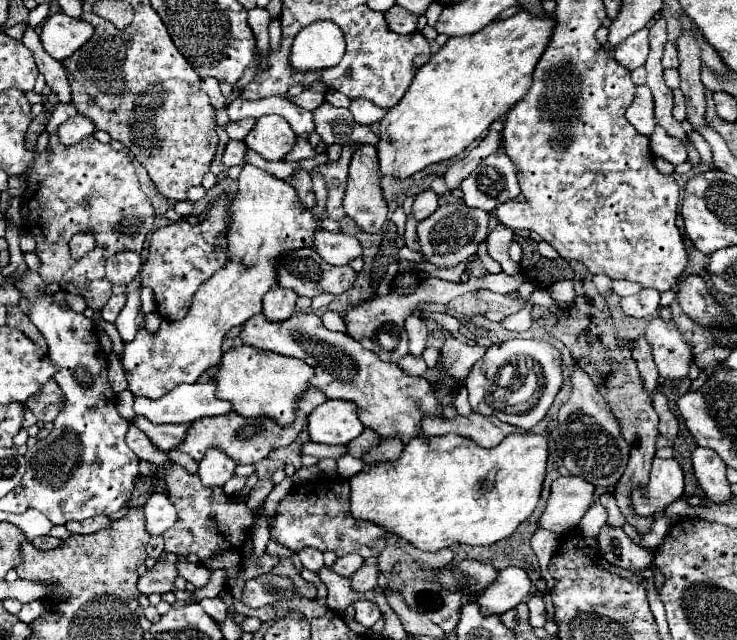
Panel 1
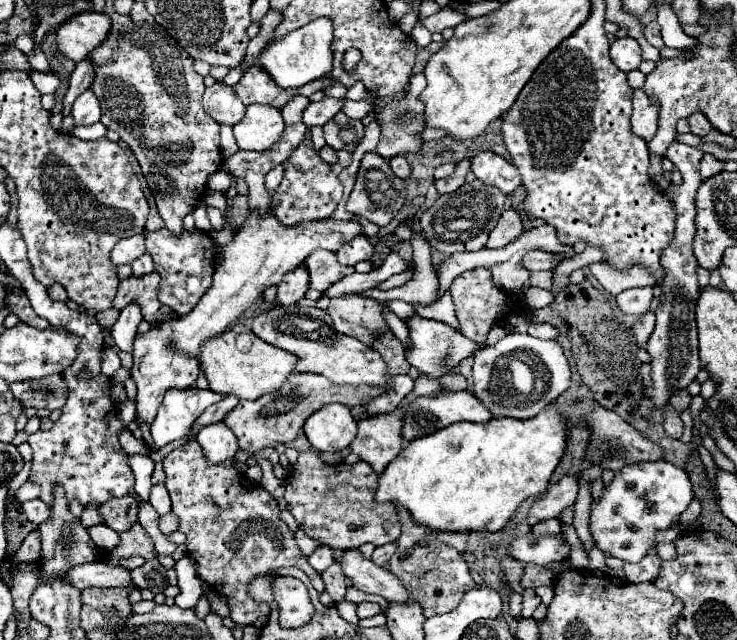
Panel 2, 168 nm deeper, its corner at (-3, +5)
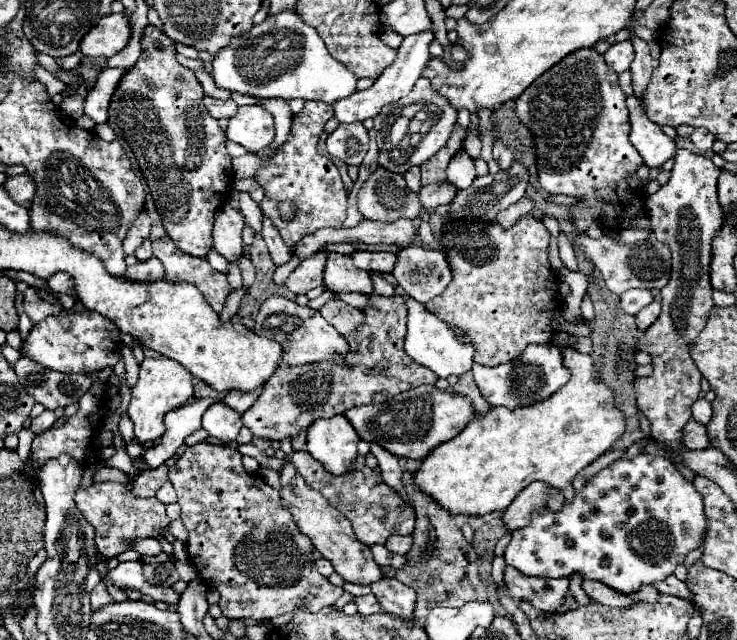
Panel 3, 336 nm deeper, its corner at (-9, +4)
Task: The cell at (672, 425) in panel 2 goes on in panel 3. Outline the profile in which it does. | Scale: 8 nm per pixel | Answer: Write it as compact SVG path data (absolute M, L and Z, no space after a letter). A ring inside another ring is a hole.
M690 420L686 426L684 426L684 432L682 432L682 442L688 450L700 450L700 448L708 448L708 434L706 434L706 428L694 420Z

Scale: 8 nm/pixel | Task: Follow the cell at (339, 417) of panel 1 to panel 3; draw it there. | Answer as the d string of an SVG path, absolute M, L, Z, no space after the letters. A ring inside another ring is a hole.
M320 418L308 428L306 450L332 474L344 474L354 470L358 440L360 438L354 426L348 424L348 418Z

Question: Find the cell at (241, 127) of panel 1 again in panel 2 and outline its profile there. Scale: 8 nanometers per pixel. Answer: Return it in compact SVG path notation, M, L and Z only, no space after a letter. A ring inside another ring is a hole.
M216 83L204 91L202 97L204 111L216 121L216 123L226 123L234 125L236 121L242 119L242 113L246 111L244 103L238 101L238 95L234 93L232 87L224 83Z

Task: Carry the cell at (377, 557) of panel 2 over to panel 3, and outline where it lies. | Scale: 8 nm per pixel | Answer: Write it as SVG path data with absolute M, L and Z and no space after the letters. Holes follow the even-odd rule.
M394 534L394 536L390 536L388 540L386 540L386 548L392 552L392 554L406 554L408 550L410 550L410 544L412 544L412 536L408 534L408 536L398 536L398 534Z

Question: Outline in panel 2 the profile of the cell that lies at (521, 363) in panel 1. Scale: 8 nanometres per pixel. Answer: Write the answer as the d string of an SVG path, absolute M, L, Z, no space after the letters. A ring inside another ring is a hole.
M508 333L504 339L500 339L492 347L478 349L474 355L474 365L472 365L472 375L474 375L474 395L484 403L484 407L494 415L494 417L518 417L518 419L528 419L538 415L546 405L554 403L570 385L570 367L564 357L562 347L558 341L544 341L536 339L528 333ZM510 361L522 361L526 365L524 371L530 371L532 391L528 395L520 393L514 387L512 381L512 369Z

